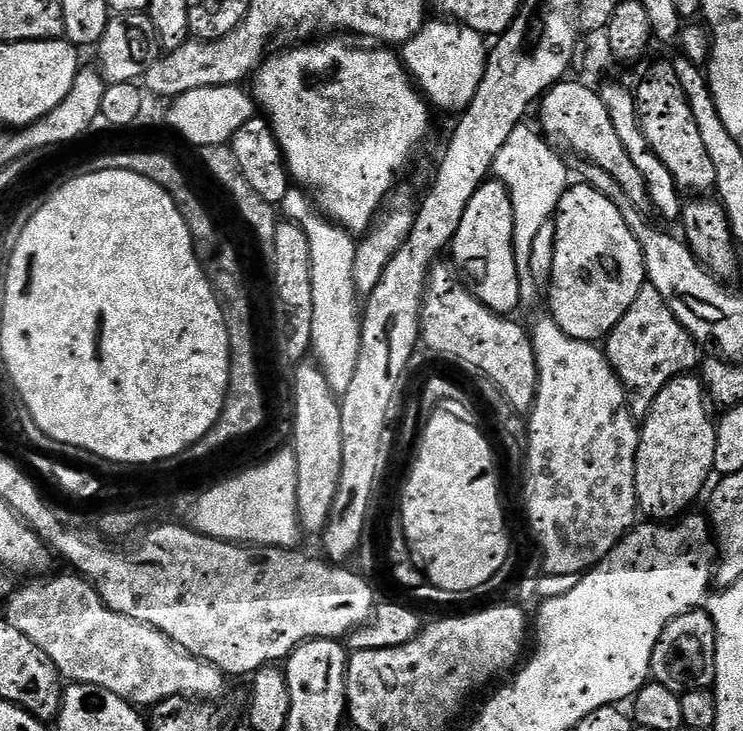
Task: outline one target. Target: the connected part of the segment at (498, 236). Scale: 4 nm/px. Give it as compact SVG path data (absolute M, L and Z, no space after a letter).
M489 178L482 186L478 186L478 190L474 190L474 198L470 198L470 206L466 206L466 214L462 214L462 226L458 226L458 234L454 234L452 239L451 252L451 263L455 271L466 281L472 295L478 297L492 312L512 314L520 304L522 282L514 266L514 206L510 202L510 194L506 186L499 180Z

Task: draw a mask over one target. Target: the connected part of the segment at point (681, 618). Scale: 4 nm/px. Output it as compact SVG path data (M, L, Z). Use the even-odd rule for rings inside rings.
M703 610L673 615L668 625L659 629L650 648L651 679L673 690L711 689L716 683L716 627Z

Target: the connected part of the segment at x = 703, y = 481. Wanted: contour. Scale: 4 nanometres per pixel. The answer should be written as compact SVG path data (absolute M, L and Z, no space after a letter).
M696 374L676 376L666 386L662 394L654 398L650 410L642 417L639 425L640 441L636 451L634 466L634 486L636 487L636 507L644 512L649 521L671 522L687 513L688 508L700 495L705 495L714 476L714 446L716 445L717 421L708 413L710 401L706 395L704 381Z

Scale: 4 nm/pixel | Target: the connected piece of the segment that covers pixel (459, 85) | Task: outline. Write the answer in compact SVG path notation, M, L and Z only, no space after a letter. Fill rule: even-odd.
M451 18L439 19L429 19L424 28L418 30L418 34L414 34L414 38L410 38L402 45L402 59L417 89L422 90L423 95L435 107L437 104L440 108L453 108L453 113L459 114L470 106L470 102L474 102L474 94L478 94L478 82L482 82L482 74L488 65L490 48L486 38L478 30L465 24L457 24Z

